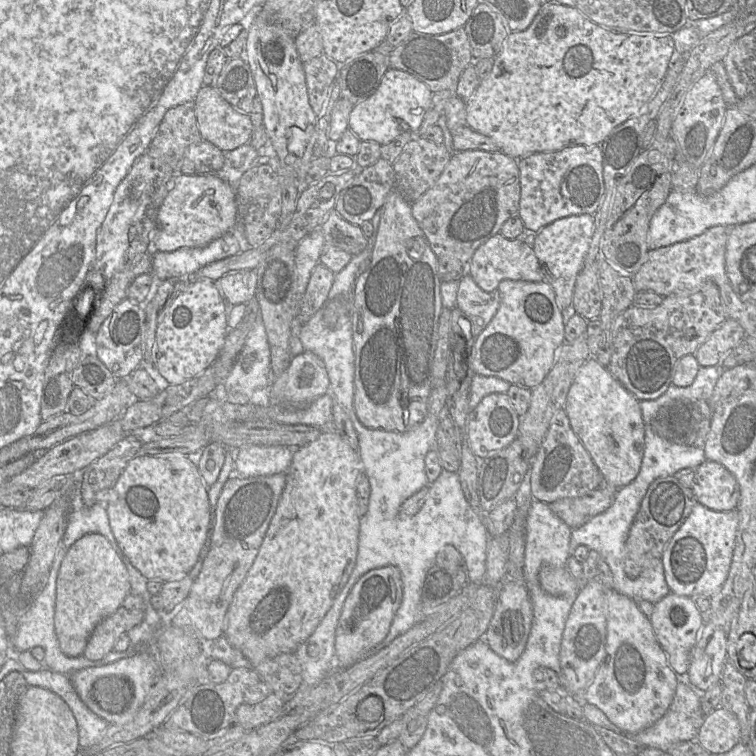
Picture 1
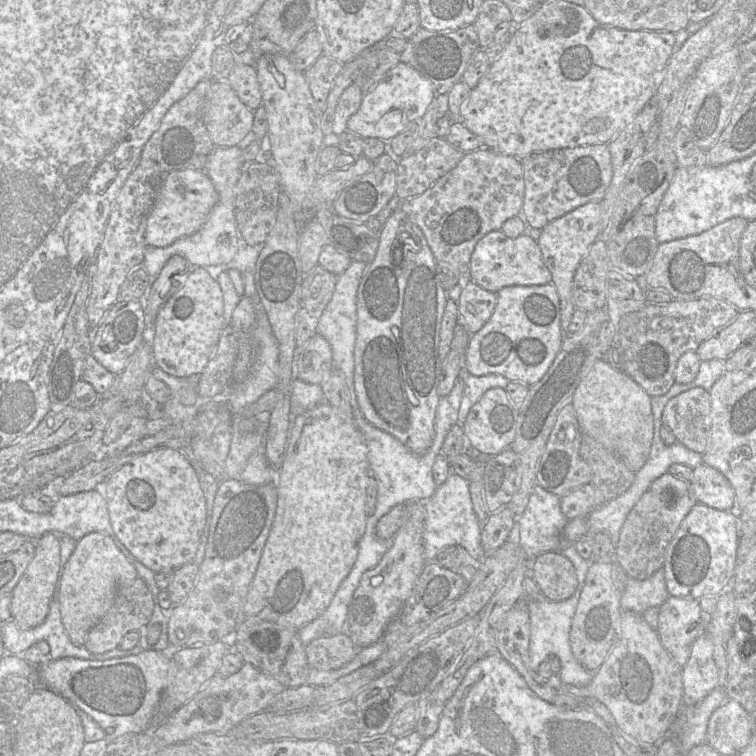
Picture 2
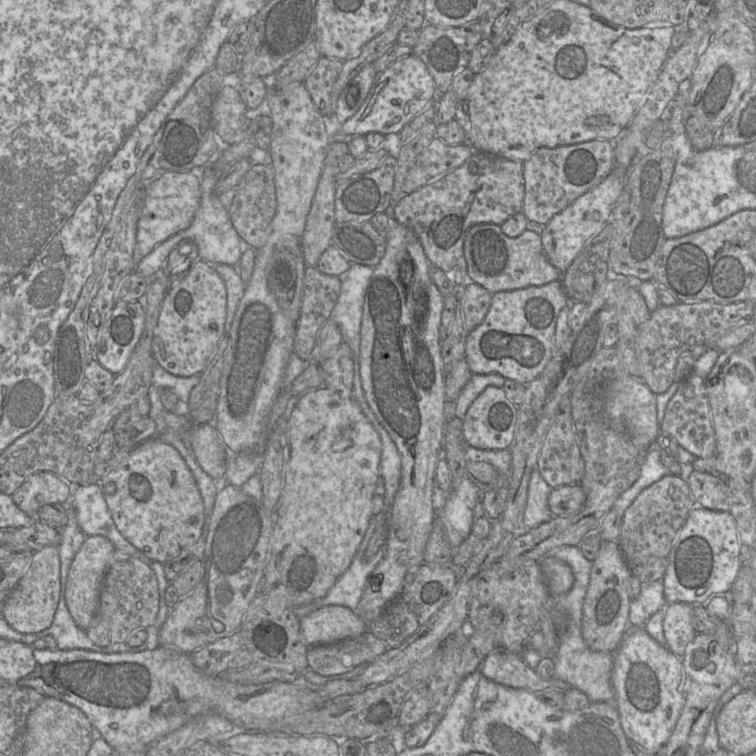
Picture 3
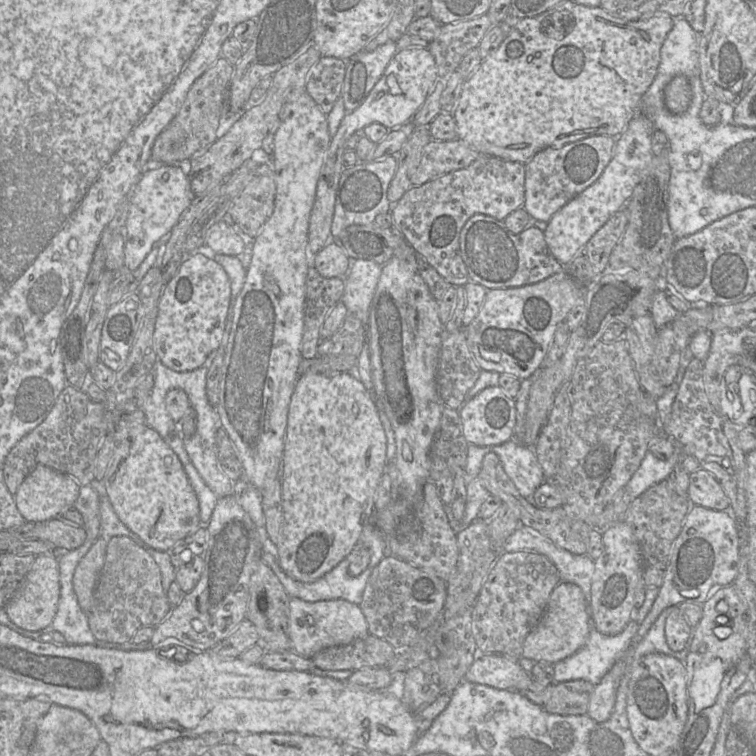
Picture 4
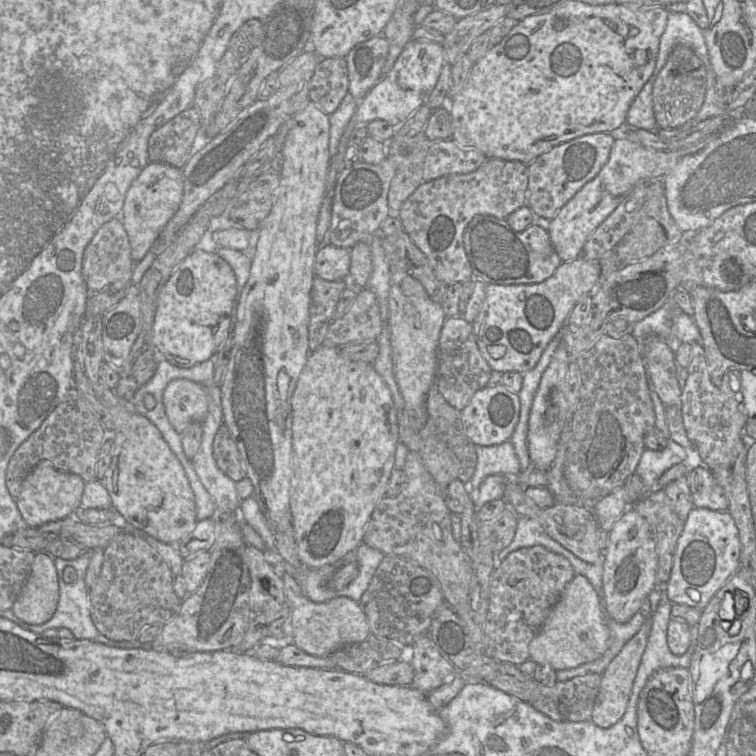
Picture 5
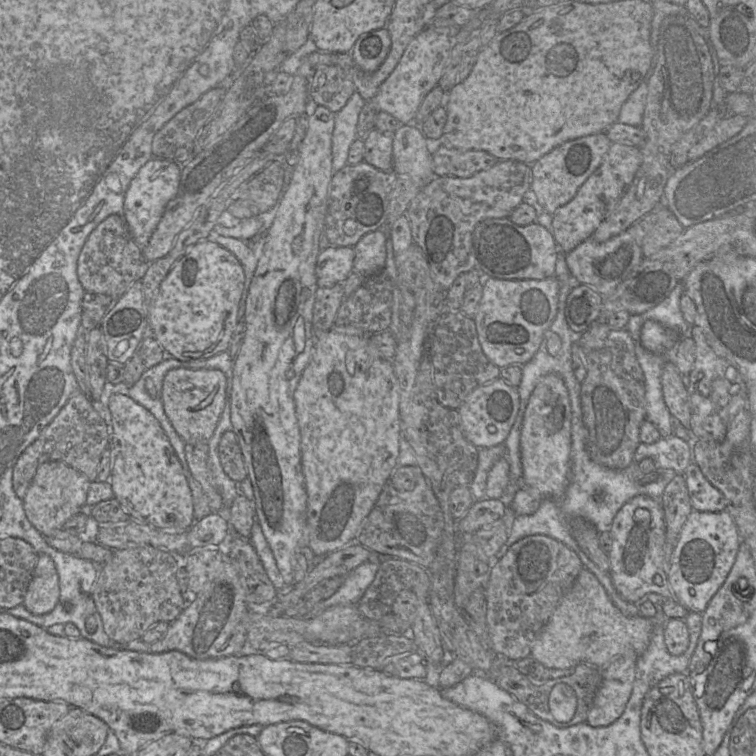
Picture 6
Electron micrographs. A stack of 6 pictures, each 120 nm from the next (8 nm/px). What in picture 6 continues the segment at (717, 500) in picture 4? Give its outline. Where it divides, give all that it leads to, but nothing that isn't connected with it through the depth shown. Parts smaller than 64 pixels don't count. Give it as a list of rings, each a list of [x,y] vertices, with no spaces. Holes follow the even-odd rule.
[[[695,462],[683,472],[692,508],[697,511],[719,512],[726,510],[723,494],[703,475]]]

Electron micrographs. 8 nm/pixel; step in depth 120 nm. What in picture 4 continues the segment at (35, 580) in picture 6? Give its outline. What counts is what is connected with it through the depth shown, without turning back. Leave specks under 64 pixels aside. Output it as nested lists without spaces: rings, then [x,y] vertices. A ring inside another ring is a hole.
[[[42,554],[35,561],[14,597],[5,606],[9,619],[18,627],[28,631],[40,631],[53,621],[60,599],[60,571],[58,557]]]

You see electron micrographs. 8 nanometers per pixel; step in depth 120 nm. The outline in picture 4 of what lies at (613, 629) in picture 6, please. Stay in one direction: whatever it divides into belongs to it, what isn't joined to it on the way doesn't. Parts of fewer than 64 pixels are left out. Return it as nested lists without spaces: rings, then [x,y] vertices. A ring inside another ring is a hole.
[[[560,582],[552,591],[542,618],[526,637],[522,656],[534,662],[555,664],[581,649],[591,628],[589,605],[581,588],[574,583]]]

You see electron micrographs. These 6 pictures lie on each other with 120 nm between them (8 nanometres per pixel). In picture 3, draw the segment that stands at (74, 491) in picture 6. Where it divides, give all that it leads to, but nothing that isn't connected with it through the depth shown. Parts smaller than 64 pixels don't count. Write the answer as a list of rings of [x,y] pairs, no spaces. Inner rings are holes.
[[[42,471],[32,474],[12,496],[17,506],[31,517],[36,517],[39,509],[45,505],[63,504],[71,496],[73,486],[52,472]]]

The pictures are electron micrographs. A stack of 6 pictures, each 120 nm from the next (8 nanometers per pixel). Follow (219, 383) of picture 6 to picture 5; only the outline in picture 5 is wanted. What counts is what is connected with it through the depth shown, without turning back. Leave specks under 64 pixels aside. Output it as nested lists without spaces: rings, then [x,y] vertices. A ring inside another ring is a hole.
[[[187,379],[168,383],[163,395],[167,418],[175,431],[181,434],[192,422],[203,422],[208,412],[205,388]]]

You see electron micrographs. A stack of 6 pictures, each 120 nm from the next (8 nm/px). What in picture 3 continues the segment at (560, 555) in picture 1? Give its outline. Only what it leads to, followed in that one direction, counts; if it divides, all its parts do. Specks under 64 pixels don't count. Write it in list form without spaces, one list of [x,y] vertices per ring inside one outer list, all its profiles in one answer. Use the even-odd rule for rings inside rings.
[[[535,468],[529,480],[523,528],[532,529],[556,517],[549,508],[548,498],[552,488]]]

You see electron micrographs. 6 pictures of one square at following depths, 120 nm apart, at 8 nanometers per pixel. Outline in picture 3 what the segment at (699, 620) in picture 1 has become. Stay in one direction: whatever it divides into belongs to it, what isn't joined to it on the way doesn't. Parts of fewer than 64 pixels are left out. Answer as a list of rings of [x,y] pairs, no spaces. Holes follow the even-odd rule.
[[[671,603],[664,608],[663,633],[666,647],[682,658],[697,634],[693,623],[693,607],[686,603]]]

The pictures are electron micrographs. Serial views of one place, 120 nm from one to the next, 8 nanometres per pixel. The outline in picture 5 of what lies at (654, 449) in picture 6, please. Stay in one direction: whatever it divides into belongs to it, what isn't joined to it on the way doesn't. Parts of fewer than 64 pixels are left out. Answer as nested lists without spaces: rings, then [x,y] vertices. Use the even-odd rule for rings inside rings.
[[[669,439],[667,446],[665,449],[661,451],[655,451],[646,448],[643,451],[643,454],[639,460],[638,466],[636,468],[635,473],[637,473],[646,490],[646,493],[652,492],[654,489],[664,488],[658,487],[658,480],[672,466],[683,462],[687,458],[687,451],[684,447],[676,443],[675,441]]]

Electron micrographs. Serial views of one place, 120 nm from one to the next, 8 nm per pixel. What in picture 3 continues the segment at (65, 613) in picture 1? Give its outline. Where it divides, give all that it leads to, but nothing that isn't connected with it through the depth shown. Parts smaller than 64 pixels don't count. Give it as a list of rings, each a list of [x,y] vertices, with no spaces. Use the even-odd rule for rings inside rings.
[[[101,535],[89,536],[71,564],[65,589],[65,600],[73,620],[85,631],[97,613],[103,581],[115,549],[114,544],[108,538]]]

